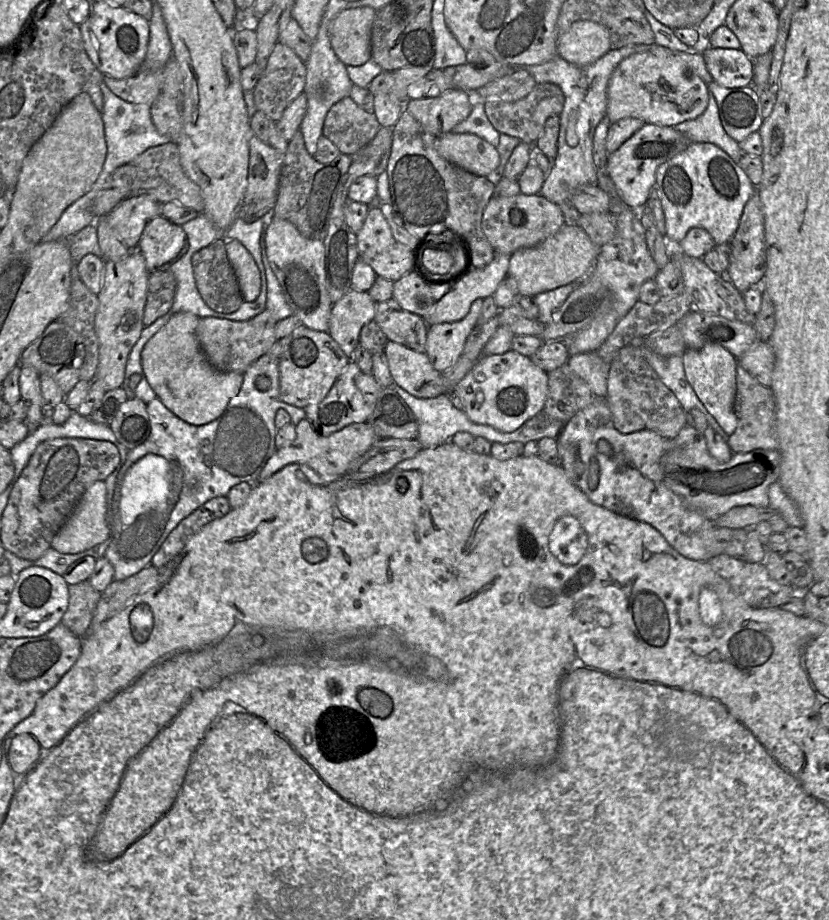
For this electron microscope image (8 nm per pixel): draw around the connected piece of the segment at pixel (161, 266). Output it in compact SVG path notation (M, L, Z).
M163 215L146 224L138 244L149 274L169 270L188 249L189 241L182 226Z

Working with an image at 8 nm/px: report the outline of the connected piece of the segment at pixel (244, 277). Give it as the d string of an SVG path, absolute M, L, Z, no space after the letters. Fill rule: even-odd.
M236 239L226 240L225 247L228 259L237 276L243 300L255 301L261 291L261 276L253 256Z

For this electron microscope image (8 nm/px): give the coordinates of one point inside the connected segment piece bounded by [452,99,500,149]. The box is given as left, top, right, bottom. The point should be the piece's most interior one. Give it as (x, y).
(477, 123)

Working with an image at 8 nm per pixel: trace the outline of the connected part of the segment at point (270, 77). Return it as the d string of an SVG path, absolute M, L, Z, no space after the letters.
M278 41L253 90L256 109L264 112L273 122L277 122L284 110L304 91L305 82L305 62L290 47Z

